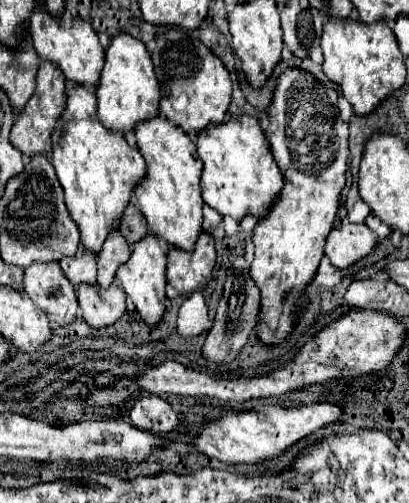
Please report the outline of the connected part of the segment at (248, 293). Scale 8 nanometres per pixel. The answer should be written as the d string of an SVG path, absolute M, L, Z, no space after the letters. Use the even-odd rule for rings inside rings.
M236 255L232 265L226 271L226 283L224 283L224 293L216 311L216 319L214 319L214 327L210 329L202 353L208 359L208 363L230 363L238 351L246 345L248 335L254 331L256 327L256 317L258 317L258 309L260 309L260 291L256 287L256 283L250 277L250 265L246 255Z

